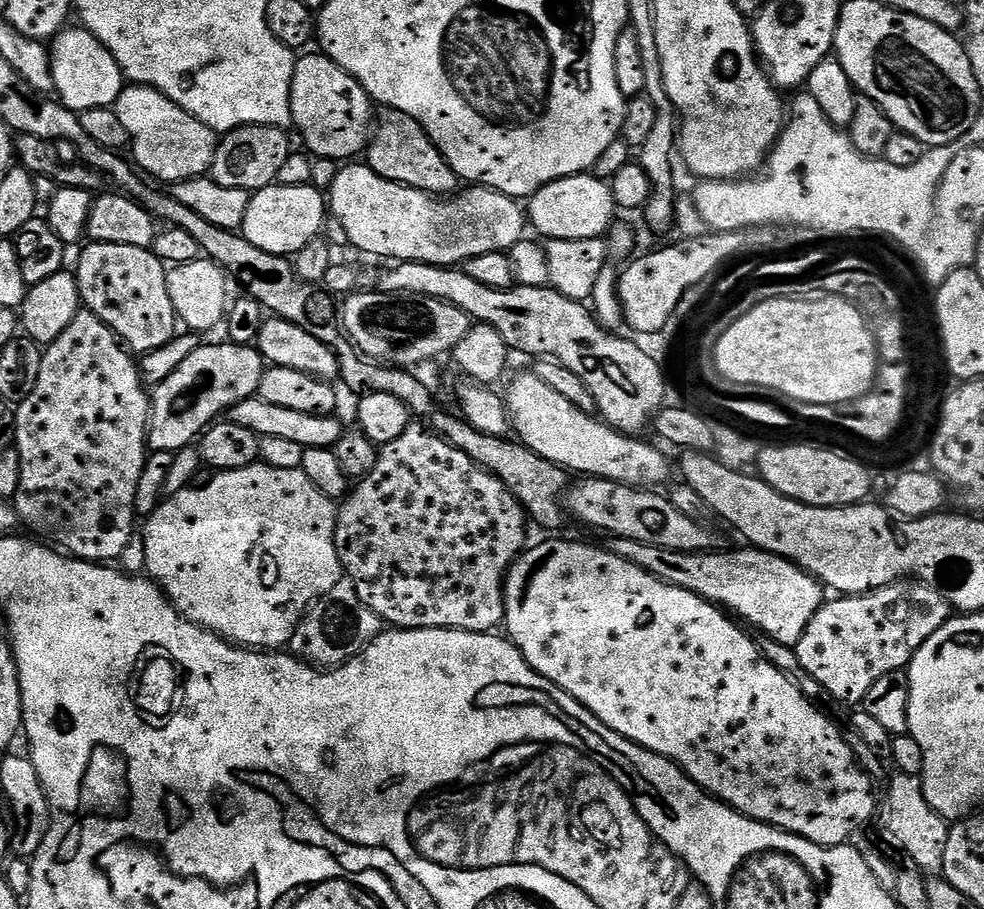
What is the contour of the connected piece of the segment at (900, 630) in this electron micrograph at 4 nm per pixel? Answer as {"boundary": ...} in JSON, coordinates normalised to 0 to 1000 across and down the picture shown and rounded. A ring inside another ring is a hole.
{"boundary":[[[912,640],[896,645],[887,651],[877,651],[875,656],[855,655],[853,658],[846,659],[842,659],[835,668],[833,668],[831,675],[827,675],[827,680],[823,680],[823,689],[819,689],[815,702],[807,712],[811,719],[811,728],[815,728],[815,734],[823,740],[823,746],[827,746],[827,750],[831,750],[835,754],[838,762],[840,762],[842,767],[846,765],[848,769],[855,770],[858,774],[870,774],[866,777],[877,776],[880,763],[884,759],[884,755],[888,755],[888,750],[892,750],[892,746],[896,746],[896,741],[904,741],[905,739],[922,736],[923,732],[927,729],[931,716],[936,713],[963,681],[965,681],[965,666],[963,659],[961,659],[950,645],[936,642],[934,640]]]}

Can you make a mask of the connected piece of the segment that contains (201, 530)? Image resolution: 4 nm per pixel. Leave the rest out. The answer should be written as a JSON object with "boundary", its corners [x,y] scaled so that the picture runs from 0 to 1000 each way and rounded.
{"boundary":[[[261,508],[250,513],[246,517],[234,517],[233,519],[220,519],[212,532],[204,537],[192,535],[186,537],[181,543],[171,546],[155,561],[154,567],[145,573],[146,600],[148,601],[148,618],[146,625],[149,633],[158,641],[167,648],[167,655],[174,660],[175,666],[183,672],[193,684],[227,700],[229,704],[249,713],[261,715],[285,715],[296,705],[309,680],[310,673],[317,668],[319,661],[326,660],[348,636],[348,626],[343,605],[341,604],[341,564],[342,556],[315,526],[311,526],[308,515],[299,517],[283,517],[278,513],[267,508]]]}

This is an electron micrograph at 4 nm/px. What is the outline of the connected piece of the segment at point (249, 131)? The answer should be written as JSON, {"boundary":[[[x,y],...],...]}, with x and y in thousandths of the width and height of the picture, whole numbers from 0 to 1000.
{"boundary":[[[255,136],[227,146],[220,161],[214,197],[220,198],[222,205],[238,205],[254,212],[282,201],[283,187],[287,187],[291,174],[295,171],[293,147],[288,141],[275,141],[265,136]]]}

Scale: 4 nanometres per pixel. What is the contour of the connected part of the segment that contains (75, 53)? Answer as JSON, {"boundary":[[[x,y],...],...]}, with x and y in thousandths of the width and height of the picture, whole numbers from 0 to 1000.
{"boundary":[[[84,29],[66,30],[60,40],[52,45],[53,80],[57,95],[56,105],[62,114],[66,114],[75,124],[112,119],[128,96],[126,78],[120,73],[116,59],[96,42]]]}

